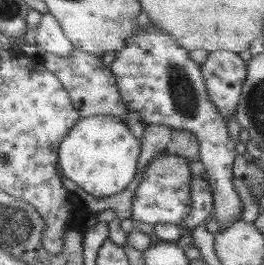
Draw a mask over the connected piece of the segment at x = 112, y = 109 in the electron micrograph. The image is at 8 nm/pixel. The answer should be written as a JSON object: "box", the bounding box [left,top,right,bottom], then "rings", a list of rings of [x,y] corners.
{"box":[43,47,130,121],"rings":[[[77,47],[71,51],[71,55],[65,55],[65,57],[53,53],[43,53],[43,55],[44,59],[47,60],[47,69],[55,73],[64,88],[70,92],[71,101],[74,102],[74,108],[78,110],[81,118],[86,118],[87,116],[121,116],[127,121],[130,108],[127,108],[119,91],[118,77],[112,72],[111,68],[107,68],[103,64],[101,55],[95,55],[95,53],[89,53]]]}

